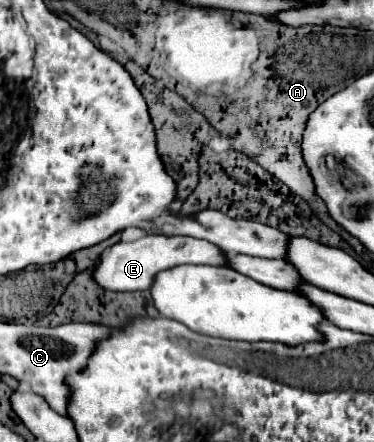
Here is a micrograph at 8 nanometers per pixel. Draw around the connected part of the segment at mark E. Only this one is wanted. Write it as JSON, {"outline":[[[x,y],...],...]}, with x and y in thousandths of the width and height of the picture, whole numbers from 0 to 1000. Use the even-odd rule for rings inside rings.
{"outline":[[[393,529],[356,548],[313,548],[286,561],[265,597],[254,606],[249,629],[265,647],[307,661],[356,661],[356,656],[398,656],[414,638],[414,624],[436,611],[489,602],[489,597],[559,597],[559,602],[607,602],[607,579],[586,557],[564,548],[543,548],[511,534],[436,534],[436,529]]]}

